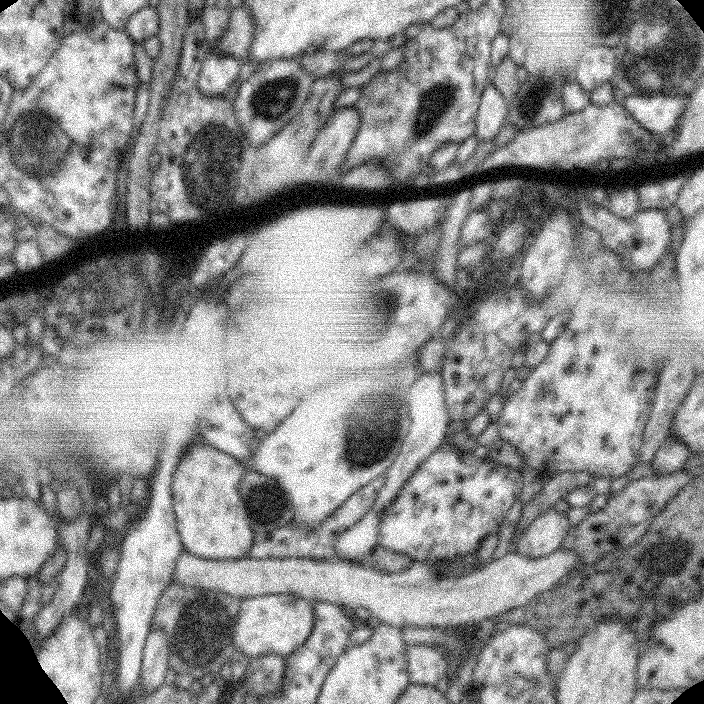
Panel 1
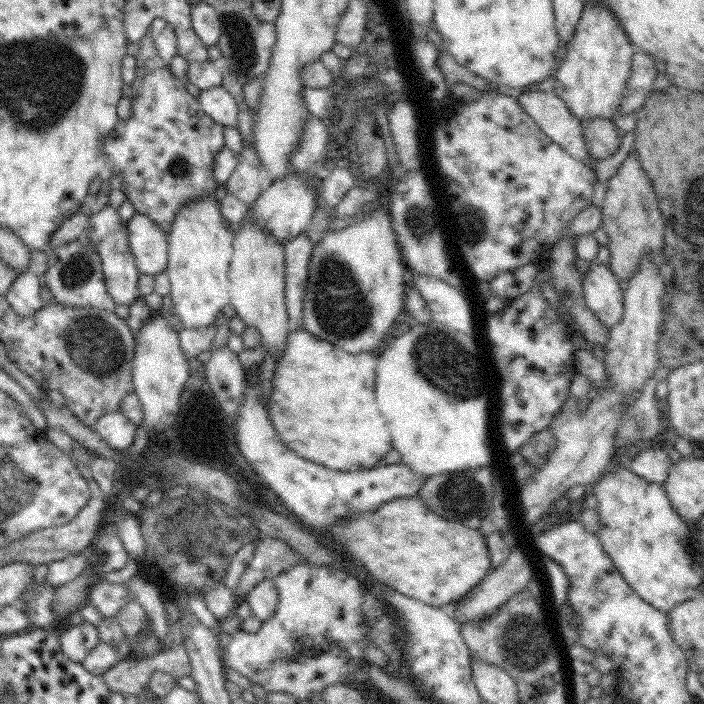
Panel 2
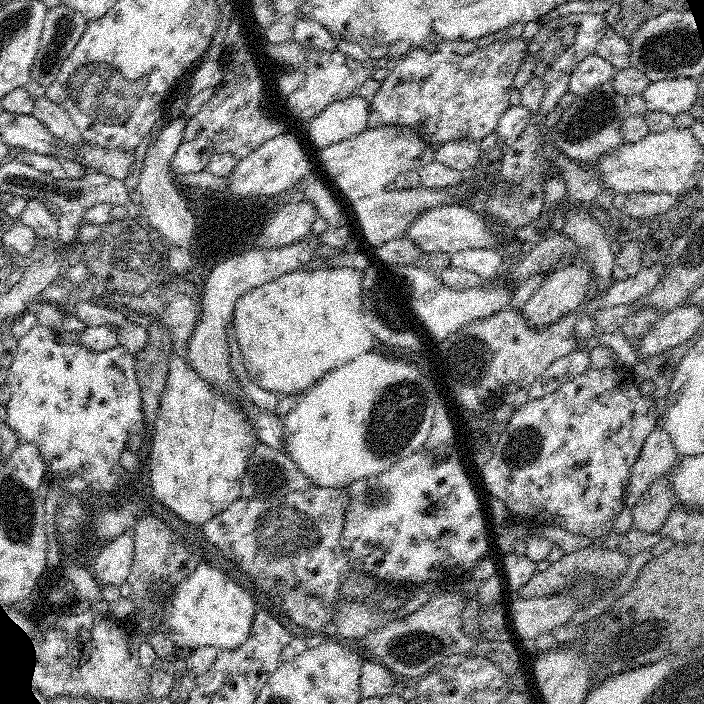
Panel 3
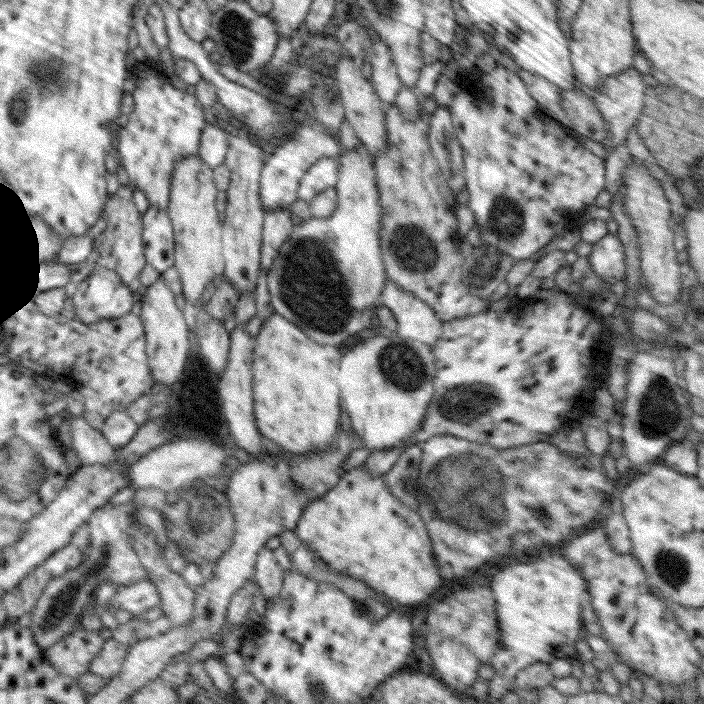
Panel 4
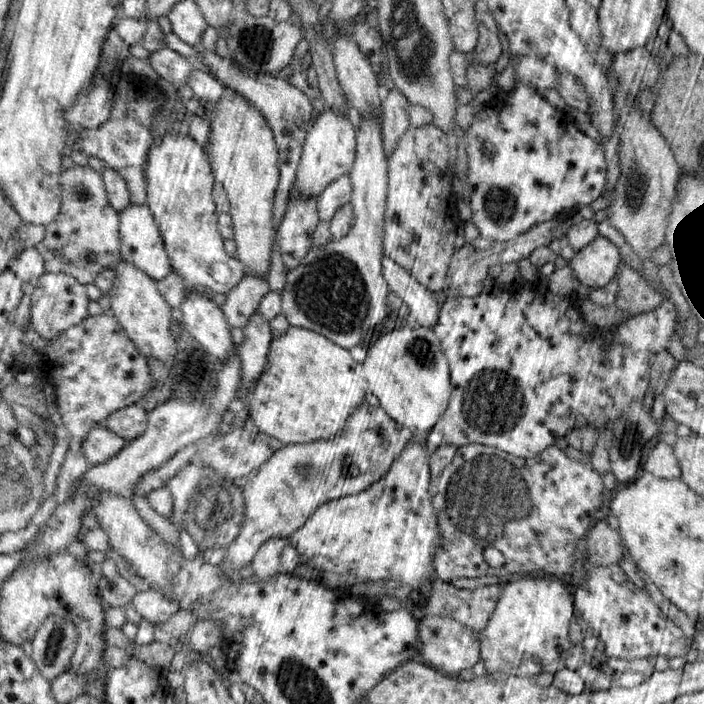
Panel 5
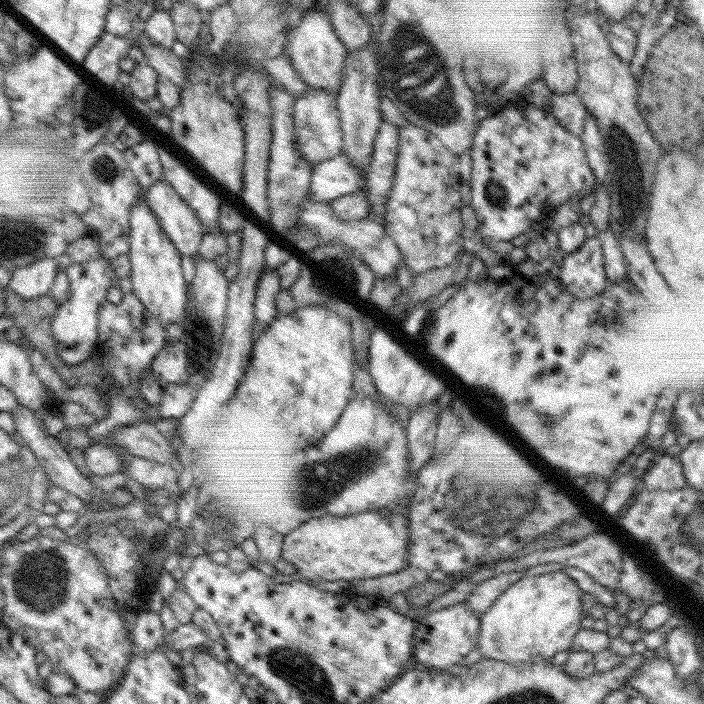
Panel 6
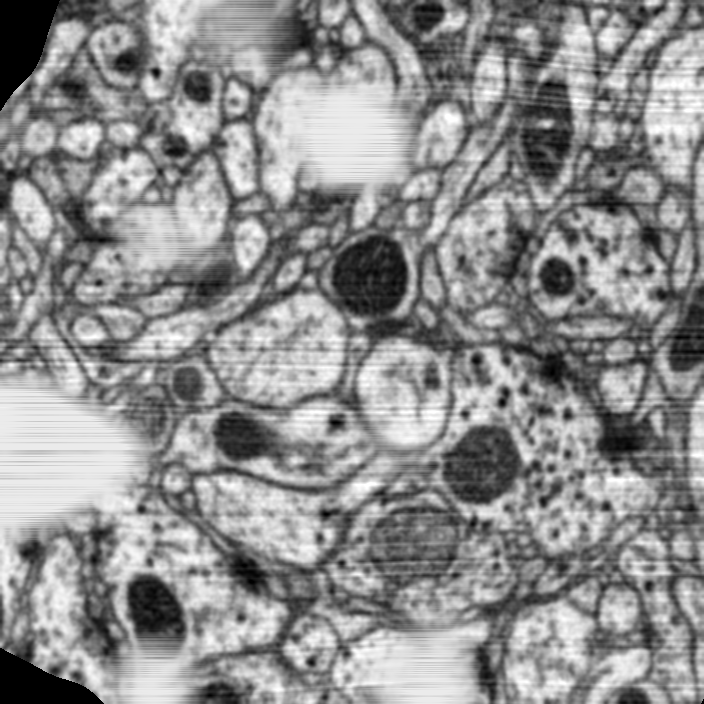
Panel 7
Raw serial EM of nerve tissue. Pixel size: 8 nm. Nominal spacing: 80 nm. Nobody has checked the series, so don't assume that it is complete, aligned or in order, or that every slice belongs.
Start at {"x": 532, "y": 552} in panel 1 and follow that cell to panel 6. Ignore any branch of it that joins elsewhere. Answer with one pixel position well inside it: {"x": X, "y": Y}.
{"x": 585, "y": 272}

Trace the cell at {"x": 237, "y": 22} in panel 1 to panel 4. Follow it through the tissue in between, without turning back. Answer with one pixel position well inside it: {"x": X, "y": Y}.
{"x": 43, "y": 245}

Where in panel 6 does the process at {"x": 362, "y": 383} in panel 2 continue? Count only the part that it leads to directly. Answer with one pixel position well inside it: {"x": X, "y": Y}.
{"x": 299, "y": 385}

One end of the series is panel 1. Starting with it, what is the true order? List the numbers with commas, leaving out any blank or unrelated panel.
1, 2, 3, 4, 5, 7, 6

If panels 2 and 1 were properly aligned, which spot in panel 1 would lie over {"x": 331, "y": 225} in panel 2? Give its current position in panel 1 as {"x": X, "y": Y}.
{"x": 441, "y": 257}

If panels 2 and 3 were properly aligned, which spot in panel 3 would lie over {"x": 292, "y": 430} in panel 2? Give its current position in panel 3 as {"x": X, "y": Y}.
{"x": 253, "y": 313}

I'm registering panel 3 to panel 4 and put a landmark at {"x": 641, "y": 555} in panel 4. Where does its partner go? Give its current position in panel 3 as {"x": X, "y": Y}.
{"x": 275, "y": 678}

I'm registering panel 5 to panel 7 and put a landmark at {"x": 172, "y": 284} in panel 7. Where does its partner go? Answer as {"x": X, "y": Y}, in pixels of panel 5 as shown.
{"x": 153, "y": 375}

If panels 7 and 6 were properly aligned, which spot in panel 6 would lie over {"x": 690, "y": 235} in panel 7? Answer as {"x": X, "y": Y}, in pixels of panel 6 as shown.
{"x": 586, "y": 95}

